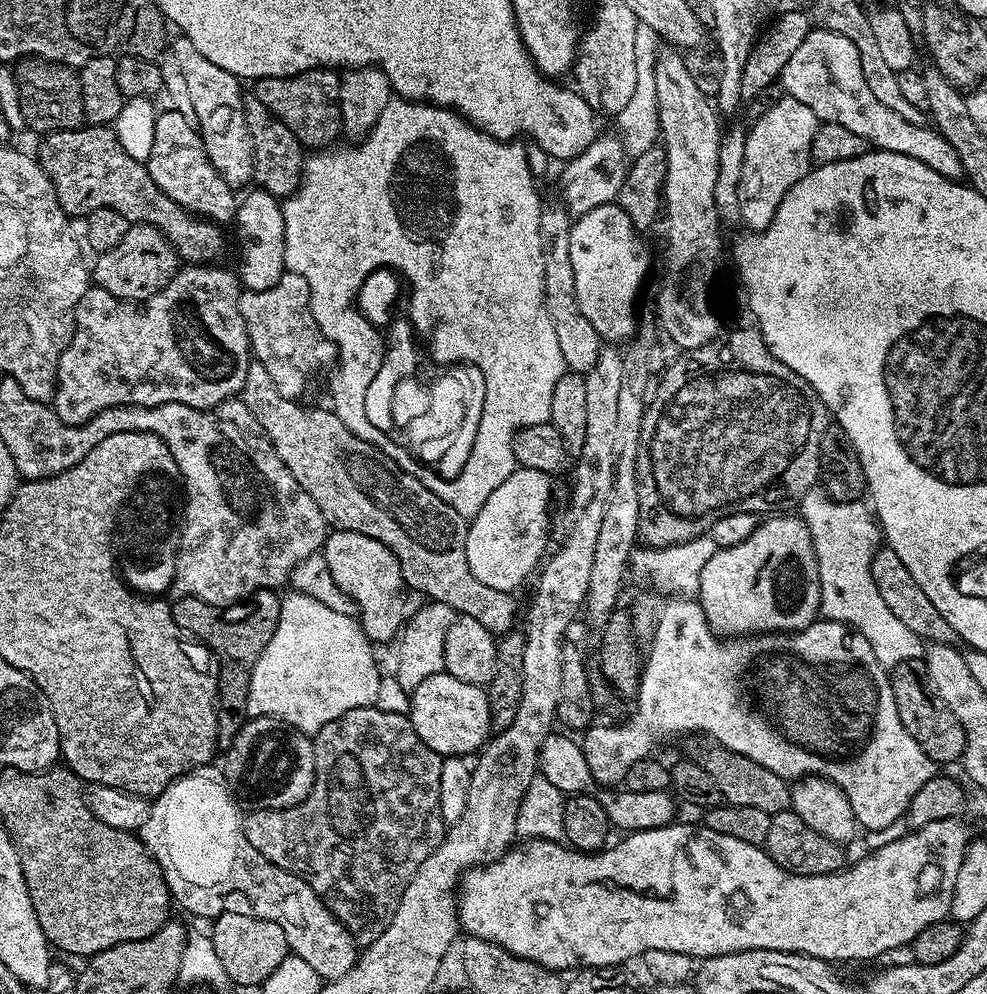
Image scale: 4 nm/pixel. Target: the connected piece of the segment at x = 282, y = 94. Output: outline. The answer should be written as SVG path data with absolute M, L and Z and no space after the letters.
M311 68L293 76L271 76L255 81L254 94L298 138L308 150L327 150L341 139L341 73L331 68Z

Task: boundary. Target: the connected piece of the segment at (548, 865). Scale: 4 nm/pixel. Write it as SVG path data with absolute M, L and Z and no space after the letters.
M960 818L930 820L926 826L905 831L905 836L900 836L897 840L886 841L881 848L876 848L869 856L862 857L853 868L848 866L839 872L829 872L826 876L799 876L788 872L782 866L775 864L761 845L741 842L739 838L730 838L730 834L718 834L718 830L710 830L704 827L703 823L673 822L654 830L627 833L621 844L613 843L607 849L608 856L578 852L575 848L554 840L528 838L521 843L524 845L520 849L519 847L515 849L516 856L512 856L513 854L499 856L492 864L473 868L467 873L466 879L458 888L460 926L468 936L494 942L508 952L513 952L518 958L526 958L538 966L551 968L557 974L563 973L563 968L580 970L620 966L625 963L623 960L632 960L635 956L636 959L643 957L646 950L678 950L678 954L686 954L693 958L734 954L742 950L782 950L829 962L872 960L883 952L892 952L895 948L902 947L903 944L904 947L911 945L915 936L926 929L926 926L943 920L949 915L954 882L958 878L958 866L964 864L964 852L970 843L968 828L962 821L963 819Z

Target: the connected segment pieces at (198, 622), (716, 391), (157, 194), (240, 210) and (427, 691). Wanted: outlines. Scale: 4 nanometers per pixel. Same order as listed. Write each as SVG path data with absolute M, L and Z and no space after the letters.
M263 588L248 597L234 604L218 605L207 604L193 596L179 597L172 604L172 617L176 625L186 634L191 634L200 643L206 645L216 657L220 666L220 690L216 701L216 747L220 750L227 750L238 730L242 730L245 714L248 711L248 699L250 698L250 678L254 674L254 666L258 666L258 658L262 650L266 650L266 642L274 638L274 630L278 630L278 618L280 617L281 597L273 589Z
M759 327L752 328L736 328L733 332L725 331L717 340L712 340L706 346L702 346L698 350L690 350L680 354L680 357L669 366L664 372L664 377L660 380L660 385L655 385L654 391L651 393L650 399L647 401L644 417L642 418L642 434L638 442L638 462L636 463L636 481L638 482L638 514L640 515L640 531L639 539L650 548L665 548L671 544L678 542L686 542L693 540L699 536L711 533L714 522L718 522L722 518L726 518L730 514L738 514L739 512L750 512L753 514L772 514L777 511L779 504L788 504L791 502L799 502L811 488L817 487L818 481L822 476L822 434L830 427L830 413L828 408L822 402L822 398L818 398L818 394L805 382L798 374L794 374L794 370L790 370L790 366L786 366L782 362L778 362L778 358L766 346L766 342L762 338Z
M94 124L65 132L49 132L43 137L38 151L40 165L46 170L54 190L58 194L58 202L62 210L69 214L77 212L80 218L87 217L88 213L99 208L113 208L118 210L132 224L149 224L154 226L167 238L170 246L176 251L177 257L185 265L194 264L215 265L224 256L224 231L221 225L209 222L203 216L195 216L192 212L187 212L174 198L162 194L150 178L147 163L130 158L126 150L122 150L122 142L116 137L115 127L103 124Z
M261 188L251 189L237 205L234 217L238 224L240 266L236 268L241 285L249 292L268 290L285 272L285 218L279 199Z
M449 672L430 674L426 682L420 682L410 693L412 712L410 719L418 738L430 746L440 757L471 757L488 743L493 731L488 705L488 693L481 685L462 682Z

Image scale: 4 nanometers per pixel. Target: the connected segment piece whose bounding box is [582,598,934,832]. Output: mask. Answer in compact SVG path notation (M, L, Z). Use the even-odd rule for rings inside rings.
M676 598L668 602L659 613L650 643L652 645L649 646L648 652L646 648L646 659L643 661L640 673L640 691L634 697L636 713L629 718L628 724L616 724L613 728L592 726L583 733L585 736L582 737L582 747L586 763L590 766L590 774L596 782L623 781L628 765L649 759L655 753L652 751L663 742L664 736L680 736L683 732L705 732L706 735L713 736L716 739L713 741L727 752L742 754L758 762L758 766L766 766L766 770L774 770L774 774L778 774L783 780L795 782L809 774L833 780L846 794L856 815L857 825L861 829L869 828L872 832L880 832L883 828L890 827L899 816L901 819L907 813L910 798L914 798L914 794L918 794L918 790L922 790L922 786L934 775L934 762L924 753L922 746L918 746L918 742L910 738L906 726L902 726L902 718L898 718L898 706L894 702L889 669L883 668L878 658L874 658L874 650L870 650L870 642L866 642L866 638L862 638L862 634L855 632L848 624L817 618L810 626L797 632L762 632L751 636L721 638L712 631L702 606L695 599Z

